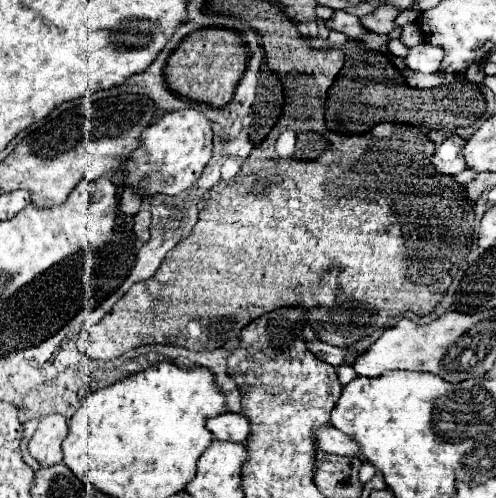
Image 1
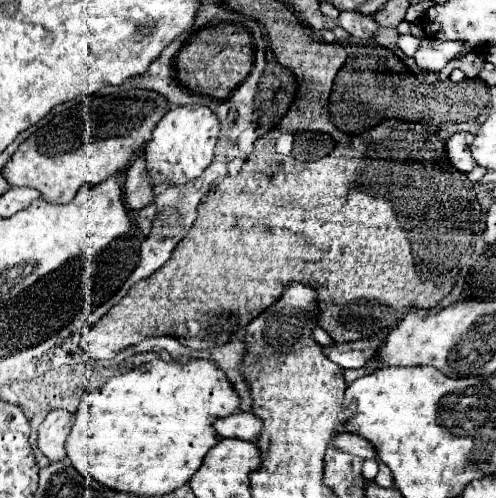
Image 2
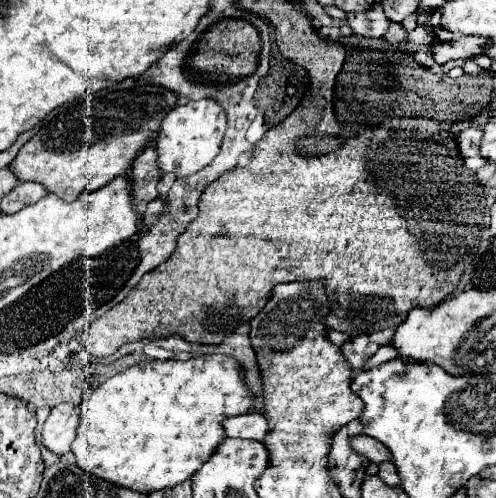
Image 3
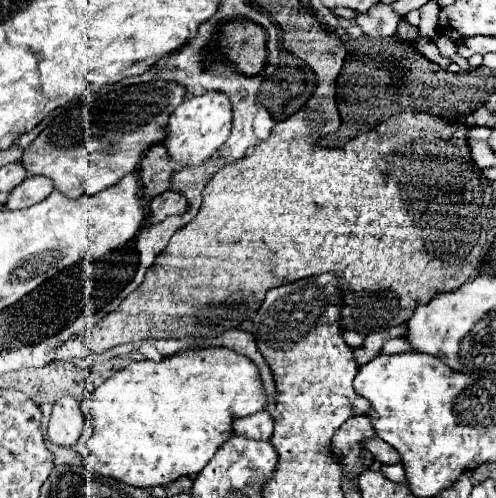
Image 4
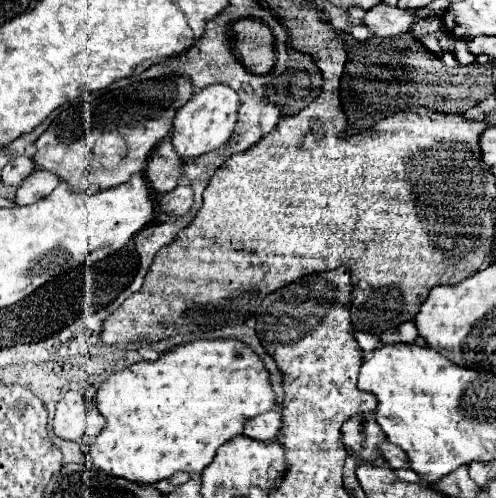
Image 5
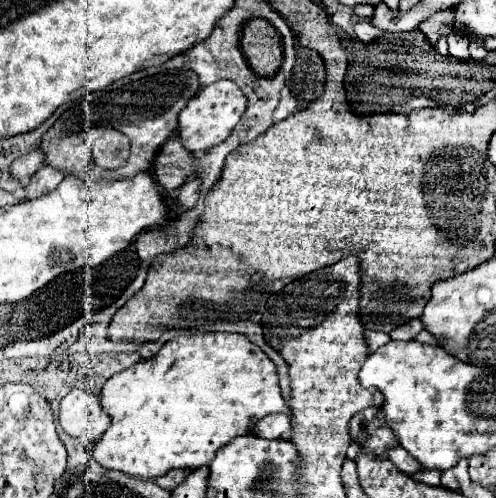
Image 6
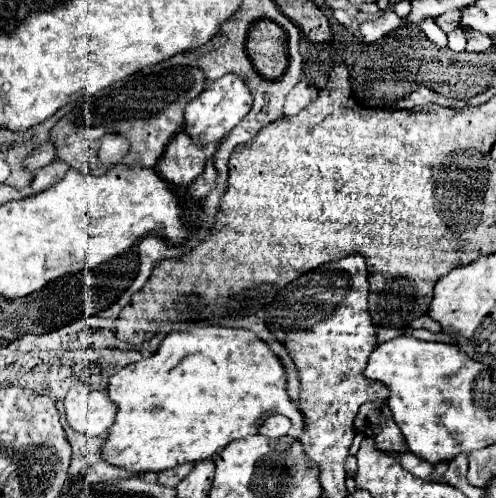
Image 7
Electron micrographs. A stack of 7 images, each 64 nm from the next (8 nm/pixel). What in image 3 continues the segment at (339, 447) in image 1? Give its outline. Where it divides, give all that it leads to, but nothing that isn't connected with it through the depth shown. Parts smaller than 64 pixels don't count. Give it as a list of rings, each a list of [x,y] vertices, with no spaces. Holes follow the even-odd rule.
[[[356,434],[356,436],[350,436],[350,446],[354,452],[366,456],[370,462],[374,464],[380,464],[380,462],[386,462],[390,460],[390,454],[388,454],[388,448],[384,448],[384,444],[380,444],[378,440],[370,438],[370,436],[364,436],[364,434]]]

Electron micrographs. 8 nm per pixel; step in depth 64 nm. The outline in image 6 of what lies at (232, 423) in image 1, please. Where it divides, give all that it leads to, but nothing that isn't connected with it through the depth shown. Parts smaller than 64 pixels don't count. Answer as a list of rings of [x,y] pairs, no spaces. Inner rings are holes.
[[[268,414],[256,422],[256,428],[252,428],[252,434],[256,434],[258,438],[274,440],[274,438],[286,436],[288,430],[290,430],[290,418],[286,414]]]

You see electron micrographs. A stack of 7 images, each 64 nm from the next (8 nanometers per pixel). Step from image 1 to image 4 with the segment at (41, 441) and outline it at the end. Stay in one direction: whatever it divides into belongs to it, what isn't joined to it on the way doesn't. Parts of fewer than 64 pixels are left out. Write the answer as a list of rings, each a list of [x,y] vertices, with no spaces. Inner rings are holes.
[[[64,396],[52,408],[46,438],[56,446],[74,446],[84,428],[84,414],[80,410],[80,400]]]

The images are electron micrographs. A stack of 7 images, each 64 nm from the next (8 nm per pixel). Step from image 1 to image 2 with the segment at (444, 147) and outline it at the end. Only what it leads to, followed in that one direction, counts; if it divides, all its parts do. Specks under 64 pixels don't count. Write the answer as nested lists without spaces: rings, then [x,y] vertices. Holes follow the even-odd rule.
[[[458,132],[454,136],[450,136],[444,146],[446,146],[446,164],[454,170],[460,172],[470,172],[472,168],[476,168],[476,162],[470,156],[470,144],[472,144],[474,136],[466,134],[466,132]]]

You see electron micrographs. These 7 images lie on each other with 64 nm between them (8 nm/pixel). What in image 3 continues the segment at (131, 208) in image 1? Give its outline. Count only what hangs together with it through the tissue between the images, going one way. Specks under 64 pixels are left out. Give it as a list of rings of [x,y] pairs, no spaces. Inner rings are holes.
[[[148,146],[134,160],[132,170],[130,170],[132,198],[136,202],[152,202],[158,198],[156,184],[160,180],[160,172],[156,168],[158,168],[156,166],[156,150],[152,146]]]

